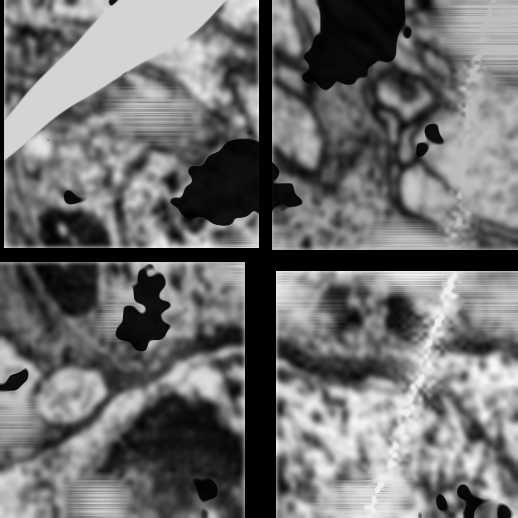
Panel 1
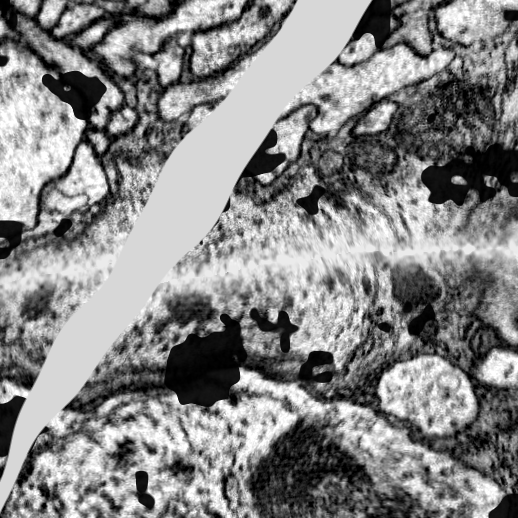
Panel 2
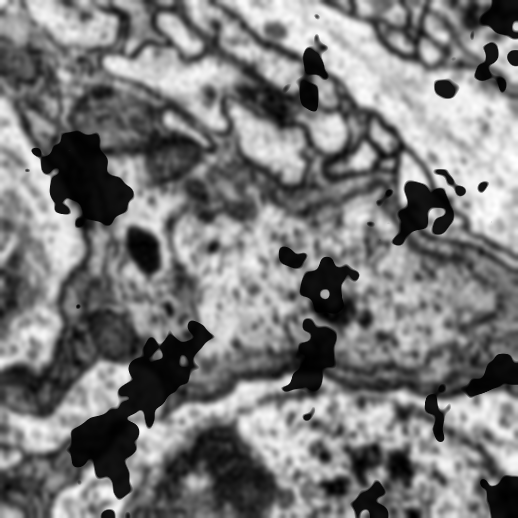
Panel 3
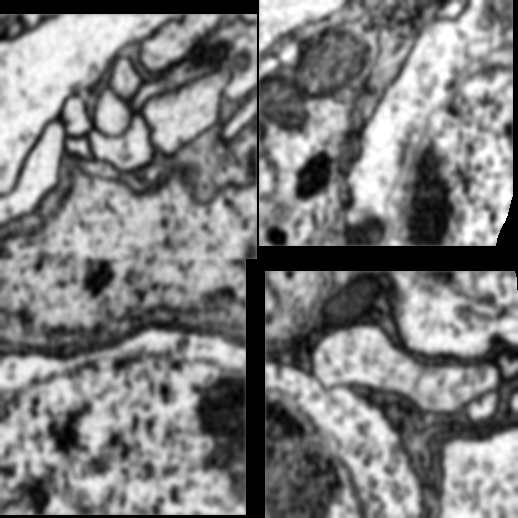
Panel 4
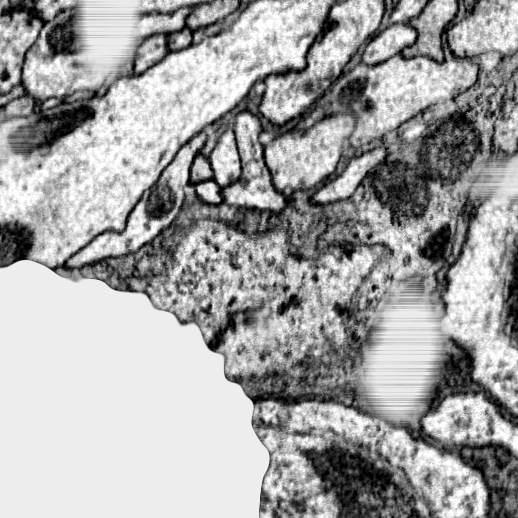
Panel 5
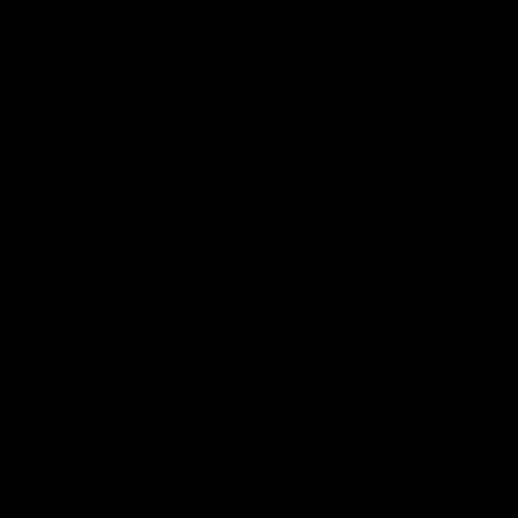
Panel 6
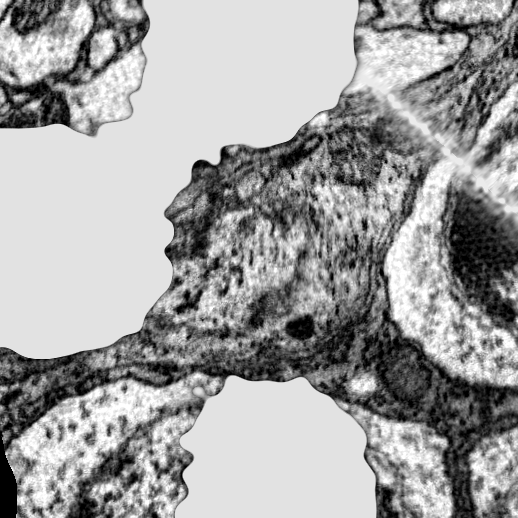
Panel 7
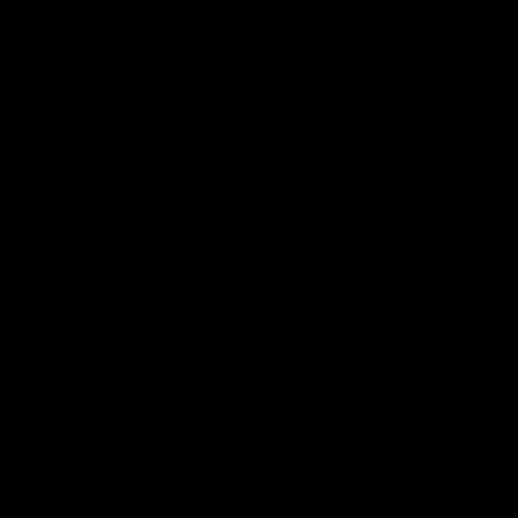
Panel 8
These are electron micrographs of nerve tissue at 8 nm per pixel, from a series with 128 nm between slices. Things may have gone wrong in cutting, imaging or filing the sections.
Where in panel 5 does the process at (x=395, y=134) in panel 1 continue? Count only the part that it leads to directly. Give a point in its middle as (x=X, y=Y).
(x=253, y=191)

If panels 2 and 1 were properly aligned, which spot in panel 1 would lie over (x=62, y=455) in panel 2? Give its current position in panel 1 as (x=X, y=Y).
(x=435, y=412)

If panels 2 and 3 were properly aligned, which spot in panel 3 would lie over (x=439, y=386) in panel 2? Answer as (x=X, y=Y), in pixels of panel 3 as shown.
(x=98, y=390)

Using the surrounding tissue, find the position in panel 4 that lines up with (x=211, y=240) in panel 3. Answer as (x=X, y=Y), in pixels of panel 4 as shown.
(x=244, y=207)

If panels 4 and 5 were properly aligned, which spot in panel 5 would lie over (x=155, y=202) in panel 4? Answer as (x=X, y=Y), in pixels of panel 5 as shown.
(x=269, y=247)

